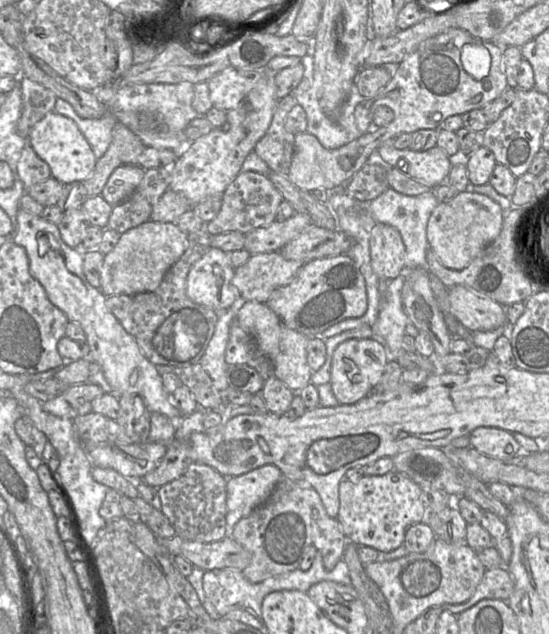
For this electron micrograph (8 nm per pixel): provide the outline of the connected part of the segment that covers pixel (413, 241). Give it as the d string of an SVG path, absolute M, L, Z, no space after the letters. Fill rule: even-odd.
M388 188L371 202L359 205L363 205L364 211L369 214L374 222L392 226L399 231L406 249L405 271L410 271L416 268L427 268L426 255L429 250L427 225L438 204L433 191L417 196L408 196Z

